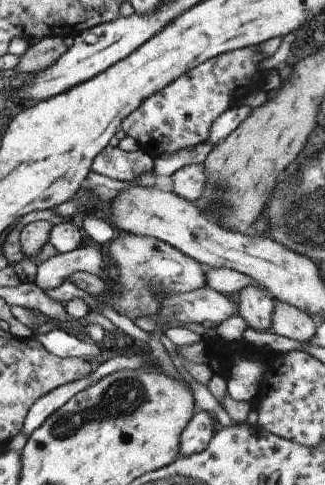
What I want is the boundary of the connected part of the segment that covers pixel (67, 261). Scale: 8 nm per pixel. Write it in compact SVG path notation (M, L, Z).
M86 239L77 250L58 252L38 267L35 285L41 290L49 290L61 285L67 276L76 272L101 274L106 272L104 249Z

